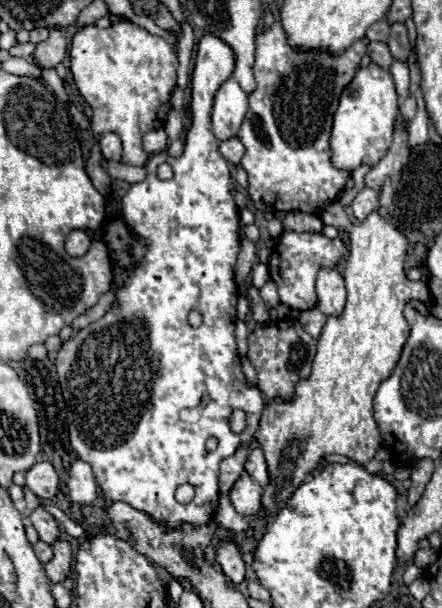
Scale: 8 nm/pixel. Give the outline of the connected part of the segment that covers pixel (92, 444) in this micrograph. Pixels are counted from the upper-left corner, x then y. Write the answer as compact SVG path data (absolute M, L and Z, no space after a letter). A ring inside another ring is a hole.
M206 33L200 43L198 43L198 55L196 55L196 65L194 65L194 73L192 73L192 127L188 131L188 137L186 137L186 147L184 147L184 153L178 157L178 159L172 159L172 157L150 157L148 163L146 163L146 171L148 171L148 177L140 183L134 183L128 193L122 197L122 219L126 221L128 229L138 235L144 245L146 245L146 253L142 255L142 259L132 267L130 275L124 277L122 285L116 287L116 283L112 285L112 291L116 295L116 301L112 303L112 307L106 311L106 315L96 321L96 323L90 323L86 329L80 329L74 337L70 337L66 343L62 343L60 351L58 351L58 357L56 357L56 373L58 373L58 381L60 381L60 387L62 387L62 395L64 395L64 401L66 401L66 415L68 415L68 431L70 431L70 443L72 443L72 449L78 453L80 459L84 459L86 463L92 465L92 471L94 471L94 477L96 477L96 483L98 487L102 489L104 497L106 499L114 499L114 501L126 501L130 503L134 509L146 513L152 517L154 523L162 525L166 531L174 531L174 529L182 529L182 525L194 525L194 527L202 527L202 525L208 525L214 515L216 515L216 509L218 509L218 499L220 499L220 493L218 493L218 465L222 459L234 455L234 451L238 447L252 447L254 443L254 433L258 431L258 421L260 421L260 415L262 415L262 409L264 409L264 397L262 397L262 391L248 383L248 379L244 377L242 373L242 367L240 367L240 355L238 355L238 349L236 349L236 339L234 339L234 323L236 323L236 301L238 301L238 287L234 283L234 265L236 265L236 257L238 257L238 251L240 251L240 239L238 239L238 207L234 203L234 197L232 197L232 177L230 177L230 169L228 169L228 163L226 159L222 157L222 153L218 151L218 141L216 137L212 135L210 131L210 111L212 111L212 101L214 101L214 95L218 91L218 87L234 73L234 67L236 67L236 55L232 51L232 47L228 43L224 43L220 37L212 35L212 33ZM160 163L168 163L174 171L174 177L170 181L160 181L156 177L156 171L152 171L154 167L158 167ZM190 311L198 311L202 315L202 325L200 327L192 327L188 323L188 313ZM234 409L244 409L246 415L248 415L248 429L240 435L234 435L228 427L228 419L232 415ZM214 435L218 439L218 447L214 453L208 453L206 451L206 439ZM180 483L190 483L194 485L196 489L196 495L190 503L182 505L176 501L174 493L176 493L176 487Z

